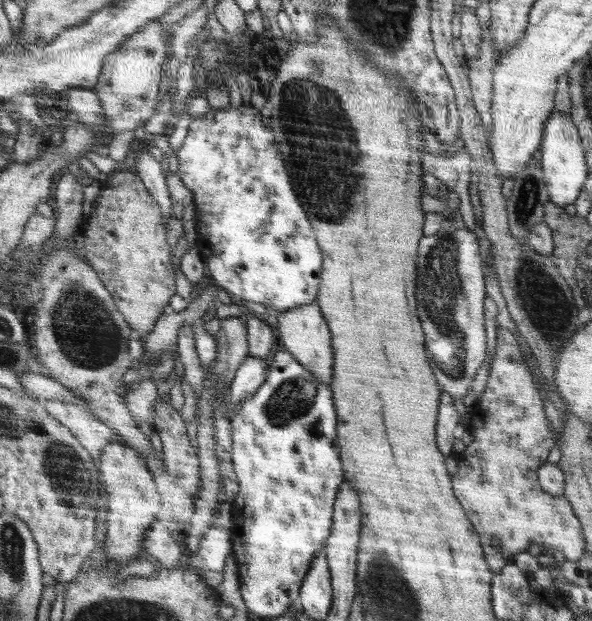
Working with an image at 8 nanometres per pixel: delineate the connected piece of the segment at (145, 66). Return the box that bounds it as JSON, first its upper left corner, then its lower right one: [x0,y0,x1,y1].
[92,18,171,134]

